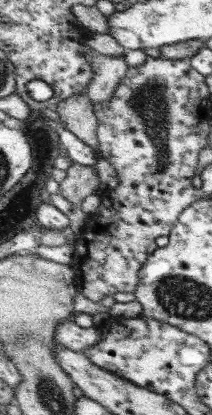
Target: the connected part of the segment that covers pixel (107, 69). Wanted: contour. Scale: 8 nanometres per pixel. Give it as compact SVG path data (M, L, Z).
M98 52L87 56L93 68L92 80L88 87L88 96L95 106L110 102L127 75L130 66L126 56L106 56Z

